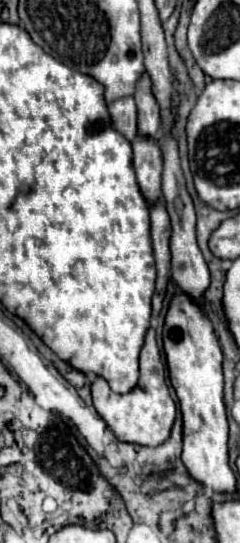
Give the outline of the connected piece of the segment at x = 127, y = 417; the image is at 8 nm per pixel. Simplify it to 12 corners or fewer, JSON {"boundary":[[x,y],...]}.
{"boundary":[[146,331],[138,385],[118,395],[102,377],[92,401],[120,441],[168,439],[174,405],[156,335]]}

